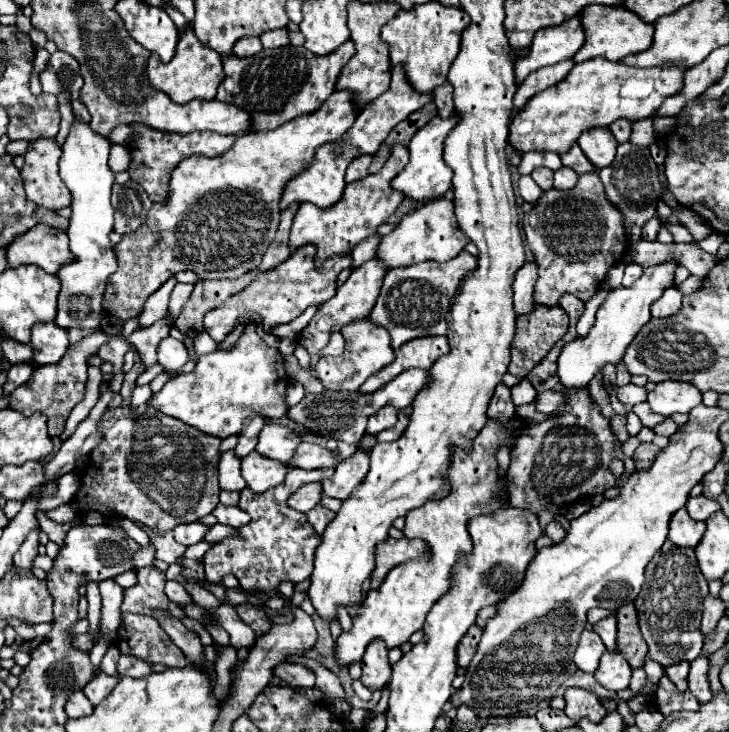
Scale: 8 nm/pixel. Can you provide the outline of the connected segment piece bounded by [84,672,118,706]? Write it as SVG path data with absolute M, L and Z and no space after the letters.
M100 672L100 676L96 676L96 680L92 680L92 684L88 684L88 688L84 688L84 694L96 706L114 690L116 684L118 684L118 678L112 678L112 676Z

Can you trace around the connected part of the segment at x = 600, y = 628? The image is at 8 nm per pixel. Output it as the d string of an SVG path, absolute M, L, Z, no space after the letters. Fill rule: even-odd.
M608 616L608 618L600 620L594 626L594 632L602 638L602 642L604 642L604 646L608 650L616 650L616 634L618 634L618 630L616 630L616 618L614 616Z

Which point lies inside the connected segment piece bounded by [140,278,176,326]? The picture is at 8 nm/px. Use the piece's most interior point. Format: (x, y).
(155, 308)

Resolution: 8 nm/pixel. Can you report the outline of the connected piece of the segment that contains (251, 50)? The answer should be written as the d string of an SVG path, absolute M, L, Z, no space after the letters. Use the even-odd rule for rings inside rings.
M244 36L240 38L236 44L234 44L234 54L236 56L254 56L256 52L262 50L262 44L260 44L260 38L252 38L252 36Z

